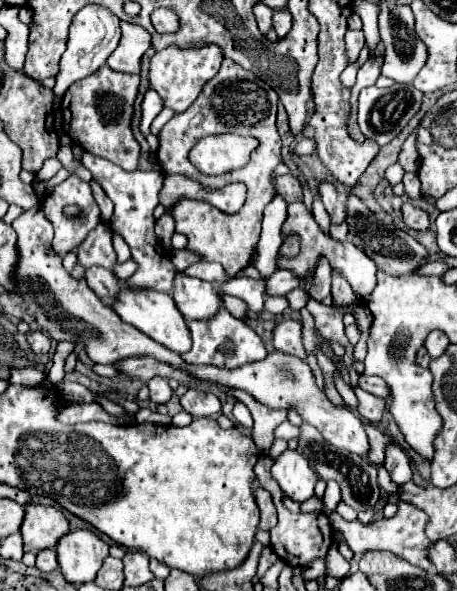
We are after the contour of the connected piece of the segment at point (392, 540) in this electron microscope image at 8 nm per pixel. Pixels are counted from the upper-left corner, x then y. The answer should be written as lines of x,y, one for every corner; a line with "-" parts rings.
398,501
398,511
392,519
382,519
382,521
374,521
368,525
362,525
360,521
344,521
338,513
330,515
330,523
334,529
340,529
346,543
350,545
350,549
358,555
364,551
392,551
398,557
406,559
408,563
424,569
424,571
434,571
434,565
428,557
428,547
434,545
436,541
428,541
426,539
426,523
428,523
428,515
422,509
416,509
416,505
406,503
406,501

